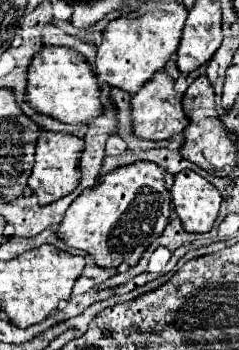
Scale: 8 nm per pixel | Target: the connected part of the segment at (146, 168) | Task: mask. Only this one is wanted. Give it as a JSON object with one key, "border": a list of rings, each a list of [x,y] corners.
{"border":[[[134,162],[130,166],[120,166],[118,170],[104,174],[94,188],[84,190],[66,210],[66,216],[60,222],[56,234],[70,248],[88,252],[98,266],[118,268],[122,262],[134,266],[144,254],[144,250],[164,232],[168,220],[170,220],[170,194],[164,182],[164,170],[154,162]]]}

